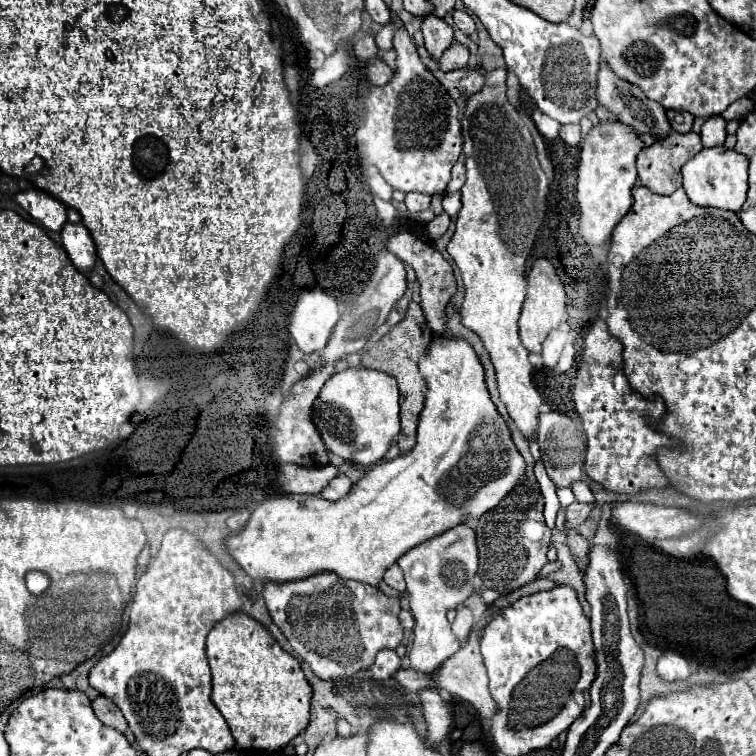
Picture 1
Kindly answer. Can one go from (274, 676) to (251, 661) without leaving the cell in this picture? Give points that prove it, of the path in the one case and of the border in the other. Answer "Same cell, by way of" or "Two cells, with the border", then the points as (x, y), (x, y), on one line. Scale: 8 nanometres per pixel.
Same cell, by way of (268, 664), (260, 667)

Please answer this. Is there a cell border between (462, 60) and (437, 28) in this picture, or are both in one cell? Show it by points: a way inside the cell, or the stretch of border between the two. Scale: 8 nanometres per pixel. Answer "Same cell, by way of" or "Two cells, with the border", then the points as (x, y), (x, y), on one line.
Two cells, with the border (435, 62), (437, 62), (441, 58), (441, 55), (451, 46), (451, 43), (455, 41)

